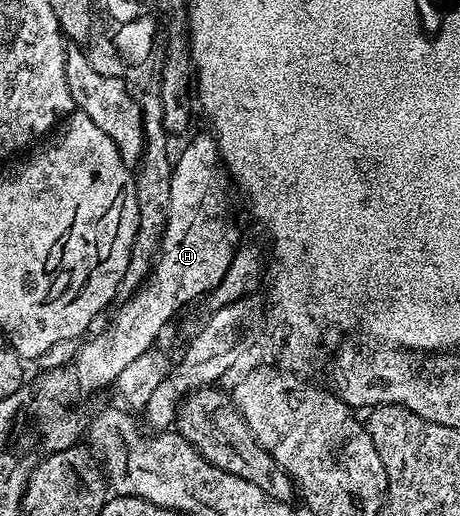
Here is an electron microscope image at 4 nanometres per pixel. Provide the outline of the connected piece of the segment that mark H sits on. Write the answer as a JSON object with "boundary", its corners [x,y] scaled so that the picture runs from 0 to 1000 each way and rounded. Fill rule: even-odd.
{"boundary":[[[454,256],[426,260],[404,291],[389,304],[385,298],[370,345],[374,393],[335,523],[283,581],[254,593],[239,632],[217,640],[198,661],[180,659],[178,678],[161,692],[161,731],[187,762],[239,750],[278,703],[335,672],[361,628],[402,591],[443,578],[487,541],[522,481],[517,436],[491,384],[496,337],[474,297],[474,275]]]}

